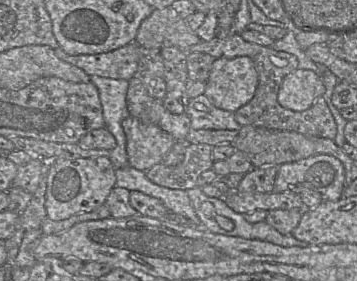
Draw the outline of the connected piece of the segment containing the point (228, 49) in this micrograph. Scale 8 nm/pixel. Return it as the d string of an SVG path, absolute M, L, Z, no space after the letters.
M237 33L233 35L229 35L226 38L218 38L217 36L215 36L213 39L209 41L202 40L200 43L196 45L192 45L187 49L181 49L181 50L186 50L188 55L193 52L202 52L202 53L209 54L213 56L214 58L235 58L235 57L240 57L240 56L246 56L252 60L258 73L258 86L252 100L249 101L244 106L240 107L234 113L236 121L241 126L252 125L255 127L263 127L266 129L274 129L274 130L280 130L280 131L295 131L306 136L328 138L331 140L335 139L336 133L337 133L337 125L328 107L328 104L326 100L324 99L324 96L319 97L309 109L302 112L295 112L295 111L286 109L282 107L278 102L278 92L279 92L283 79L288 74L299 69L298 60L294 55L284 52L284 51L275 50L272 47L267 47L267 46L256 44L256 43L247 42L244 39L242 39L242 36L240 34L237 34Z

